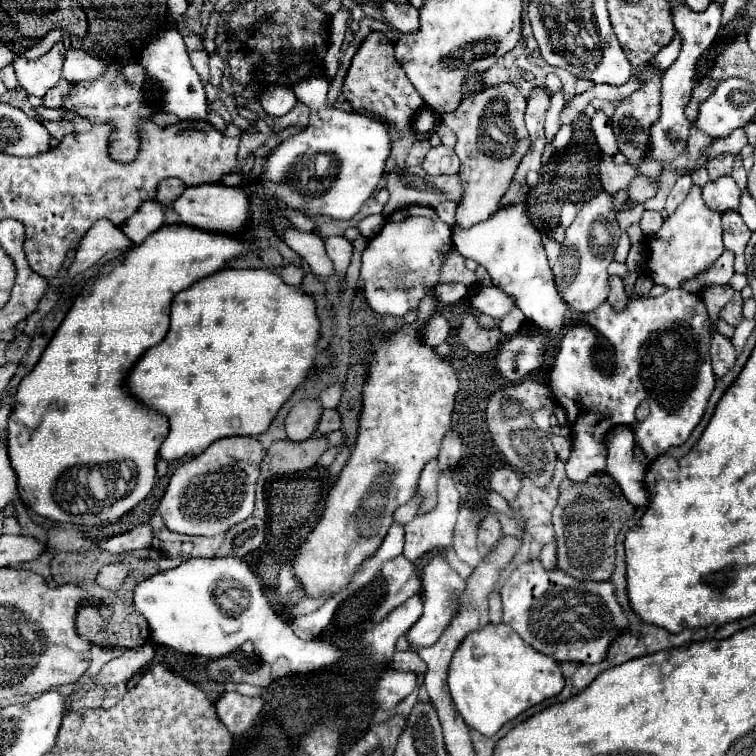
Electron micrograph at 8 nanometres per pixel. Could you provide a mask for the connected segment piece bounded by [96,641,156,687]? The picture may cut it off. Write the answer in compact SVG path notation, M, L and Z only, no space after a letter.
M150 641L134 649L124 649L120 657L114 657L102 667L96 685L112 687L112 685L126 683L136 671L146 667L154 659L154 655L156 655L156 647Z

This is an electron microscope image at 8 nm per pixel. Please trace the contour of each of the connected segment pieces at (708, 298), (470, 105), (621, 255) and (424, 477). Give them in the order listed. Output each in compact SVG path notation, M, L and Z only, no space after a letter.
M710 285L702 291L702 299L706 301L706 309L710 313L710 323L718 319L720 309L724 309L726 303L730 303L734 297L734 289L730 285Z
M512 83L488 85L482 91L462 99L456 111L446 113L442 121L456 133L456 155L460 159L460 185L462 199L456 205L456 227L472 227L474 223L486 221L500 209L500 201L506 195L516 167L528 151L530 139L524 127L526 99Z
M624 233L624 235L620 237L620 241L618 241L618 245L616 245L616 255L614 255L614 261L626 261L628 251L630 251L630 239L628 239L628 235Z
M432 459L420 473L418 479L418 489L416 495L422 497L418 515L424 515L428 511L432 511L436 507L436 483L440 479L440 467L438 467L438 459Z

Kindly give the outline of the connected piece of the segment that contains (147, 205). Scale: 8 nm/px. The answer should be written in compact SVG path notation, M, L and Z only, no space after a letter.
M158 199L142 201L134 215L122 223L122 231L126 233L126 237L130 237L132 243L142 243L150 233L154 233L164 223L164 215L166 205Z

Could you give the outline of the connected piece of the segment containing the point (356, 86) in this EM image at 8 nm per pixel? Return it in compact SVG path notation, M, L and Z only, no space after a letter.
M372 31L358 47L348 73L342 83L342 95L352 105L354 111L364 111L368 115L380 117L388 127L392 127L400 137L412 137L412 119L422 109L424 101L408 81L402 65L392 55L392 45L386 33Z

